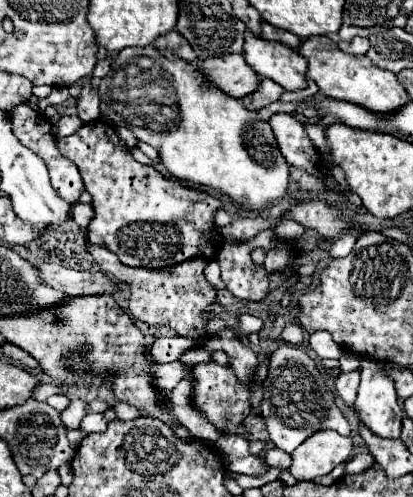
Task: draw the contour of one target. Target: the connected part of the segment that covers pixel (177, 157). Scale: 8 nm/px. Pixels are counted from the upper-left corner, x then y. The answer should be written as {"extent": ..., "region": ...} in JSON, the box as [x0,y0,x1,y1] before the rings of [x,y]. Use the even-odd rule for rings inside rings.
{"extent":[100,45,288,211],"region":[[[154,45],[122,49],[112,59],[110,73],[100,83],[100,99],[100,111],[114,121],[116,127],[130,129],[140,141],[158,149],[160,163],[172,177],[228,193],[236,203],[246,203],[254,211],[270,207],[276,199],[286,195],[288,163],[276,145],[270,123],[260,121],[258,113],[246,109],[240,99],[206,83],[202,71],[184,63],[178,55],[168,59]]]}

